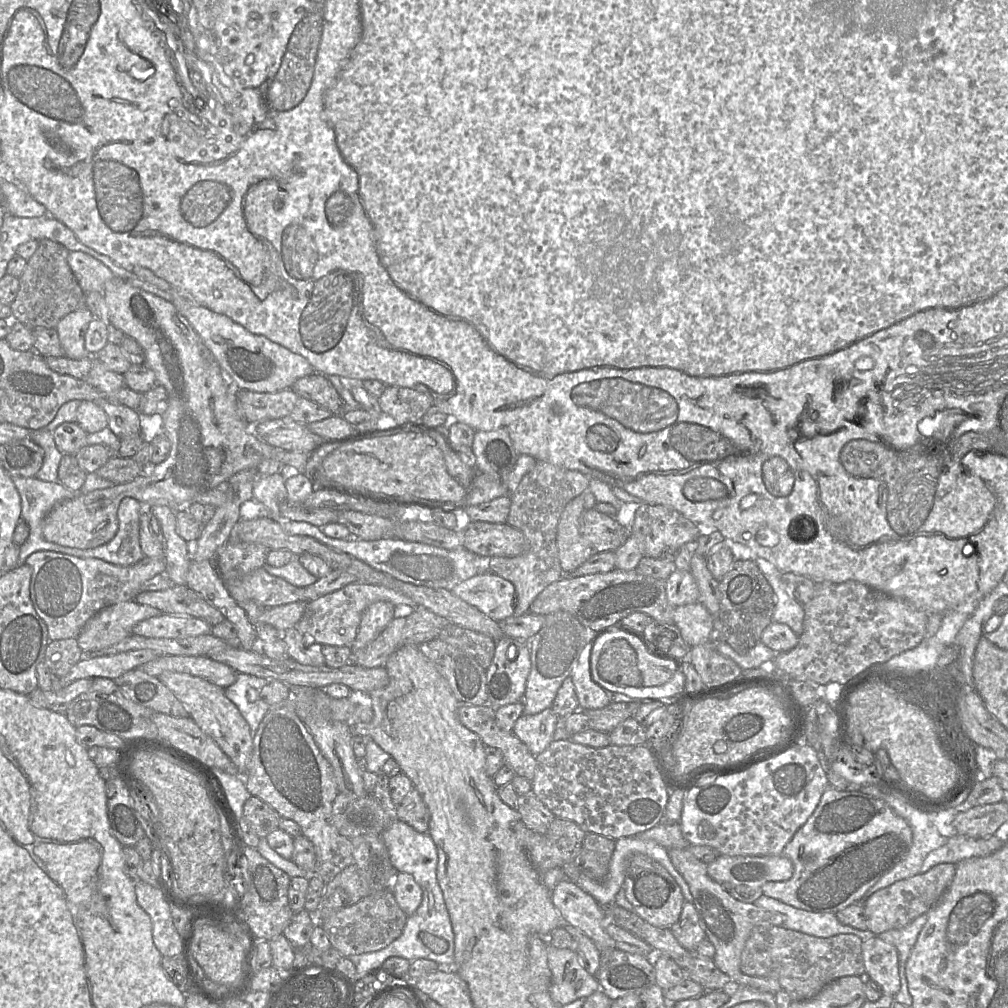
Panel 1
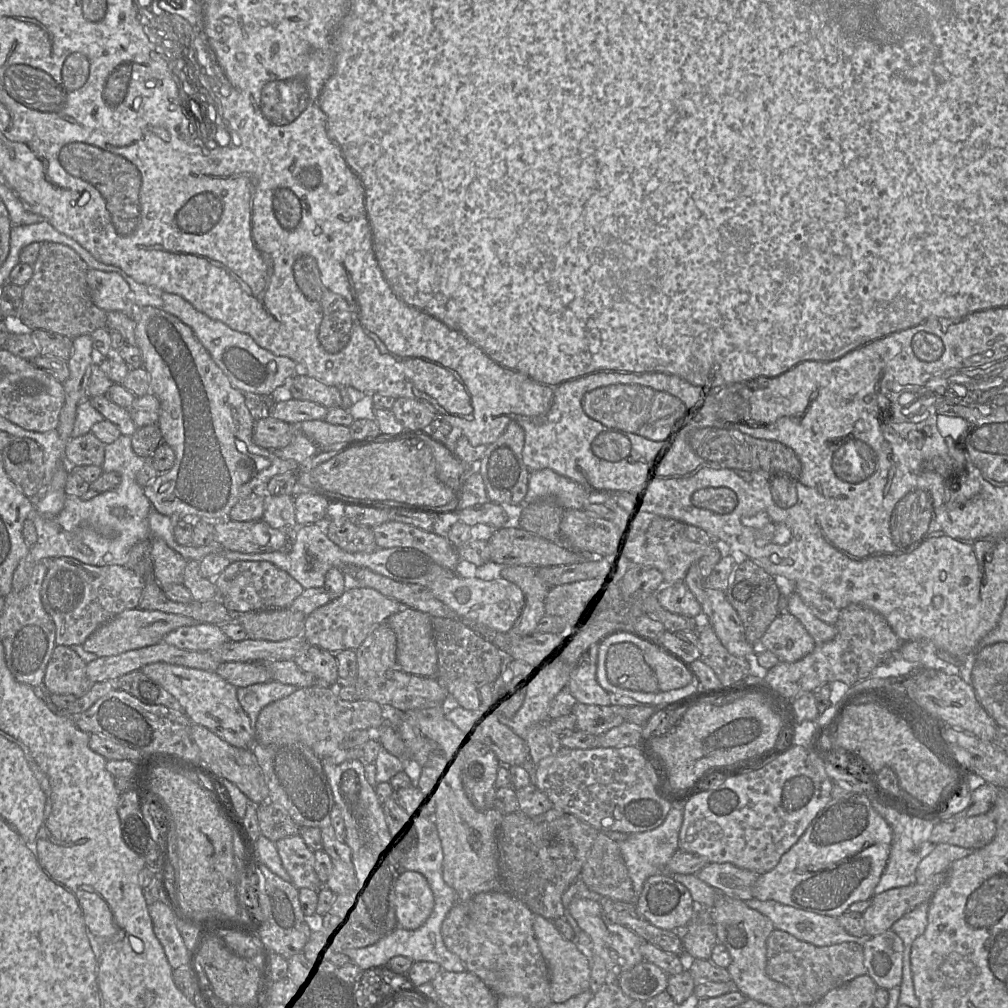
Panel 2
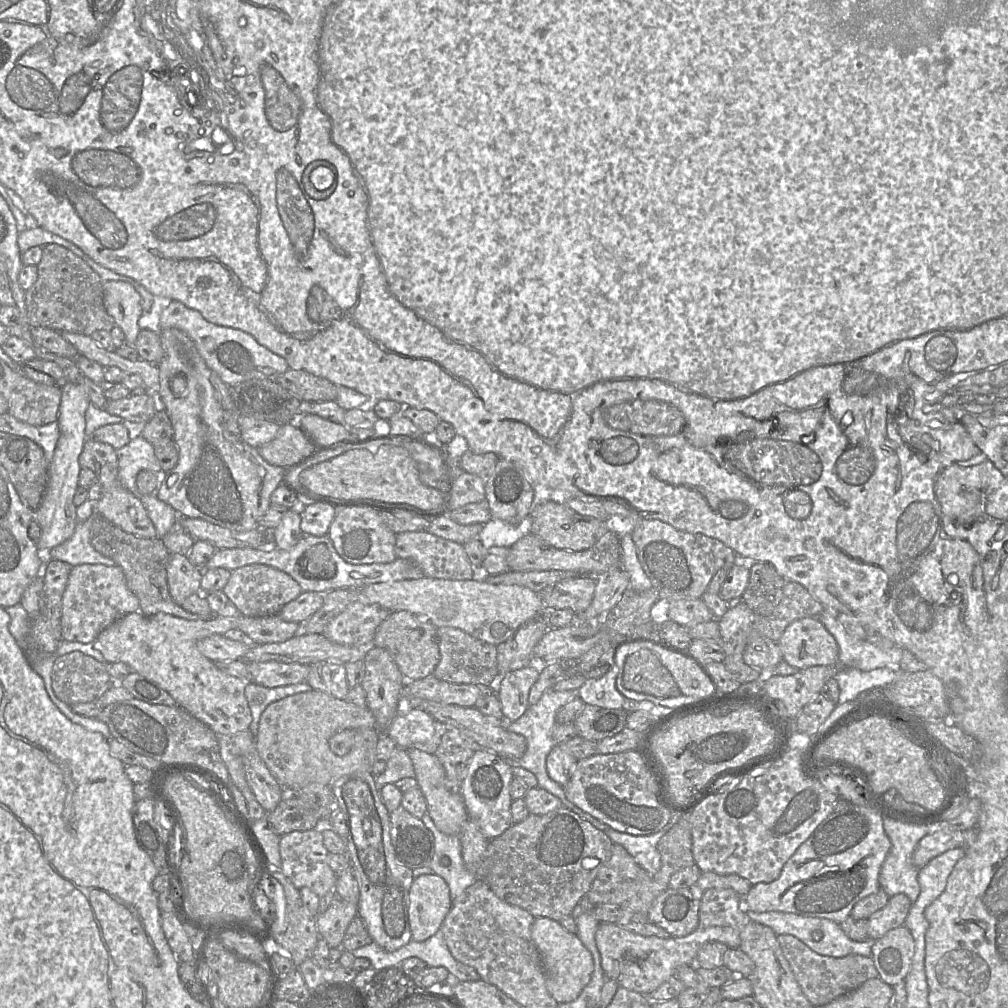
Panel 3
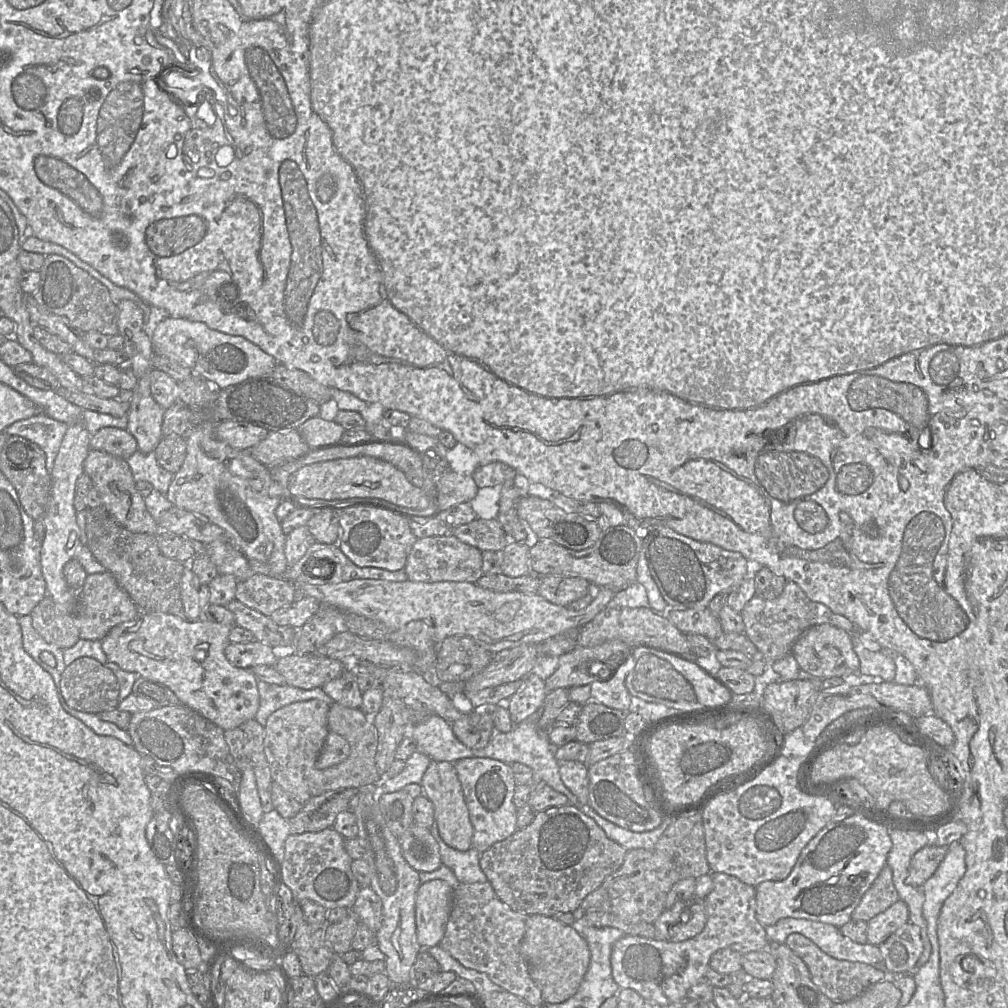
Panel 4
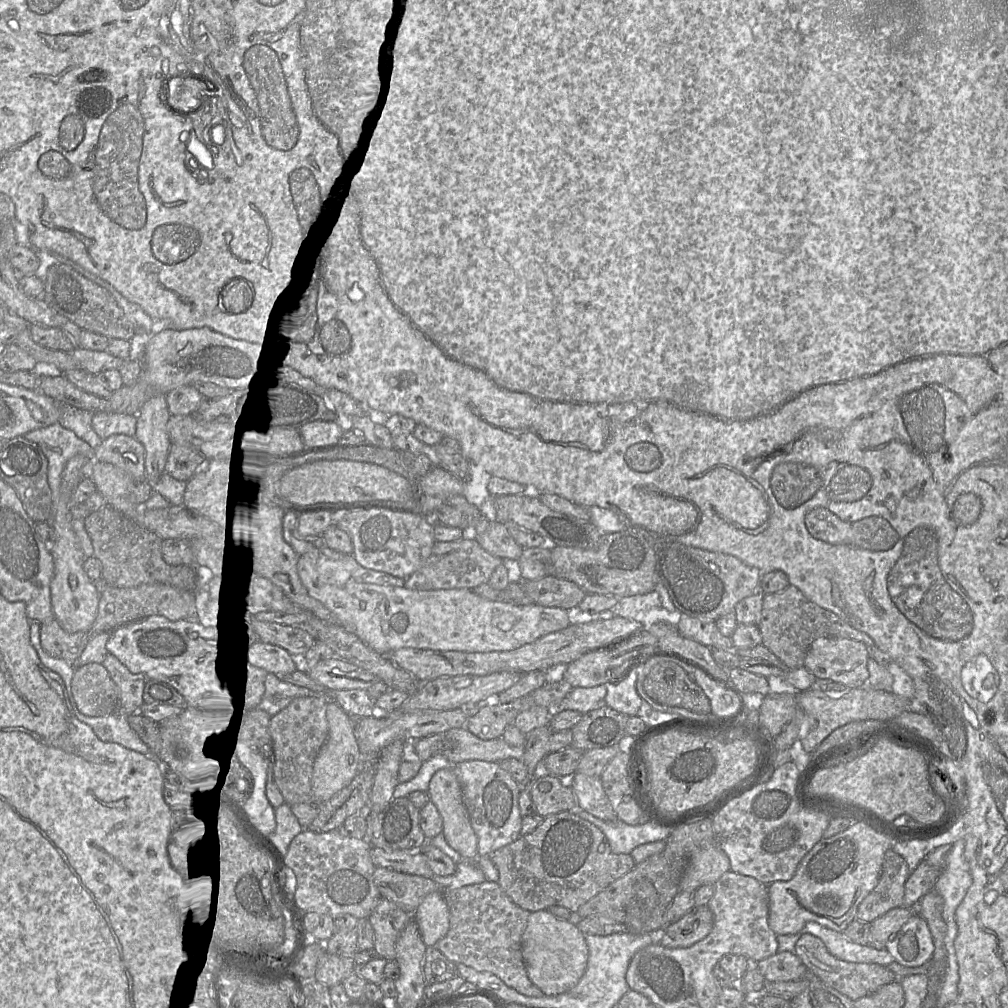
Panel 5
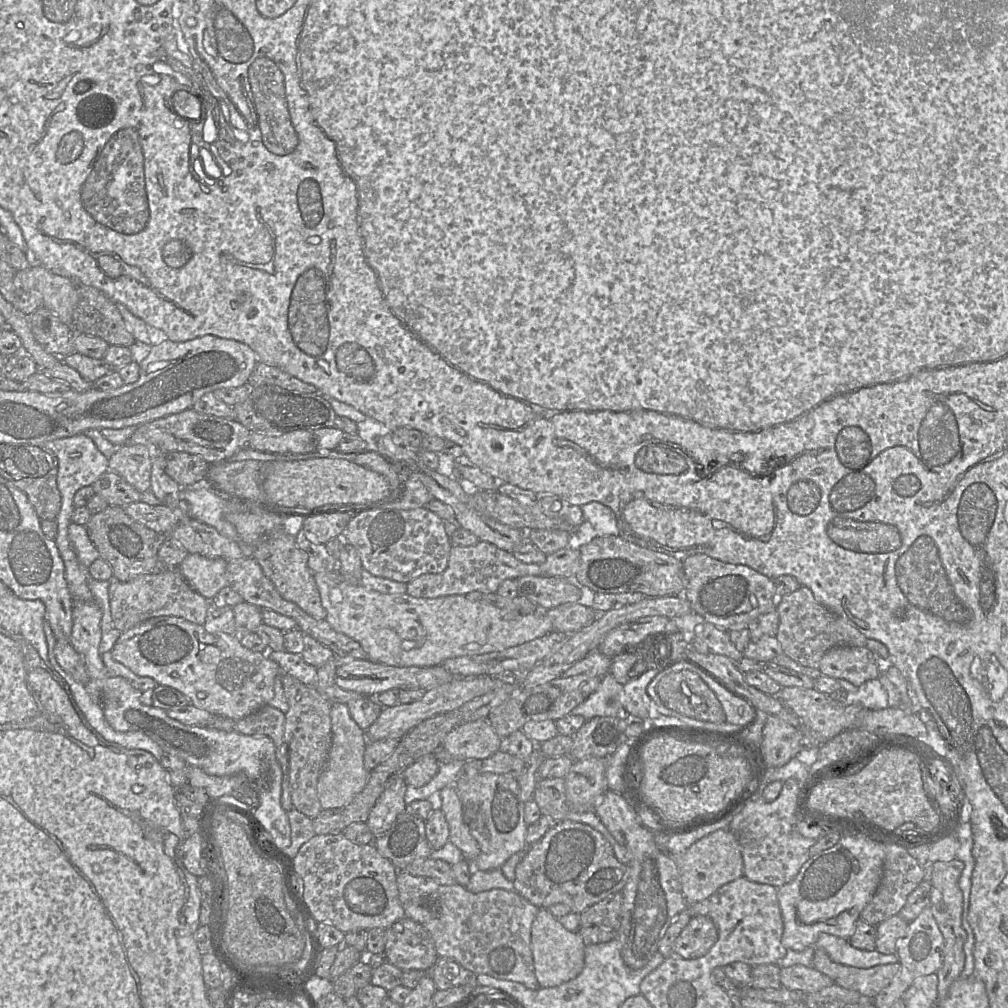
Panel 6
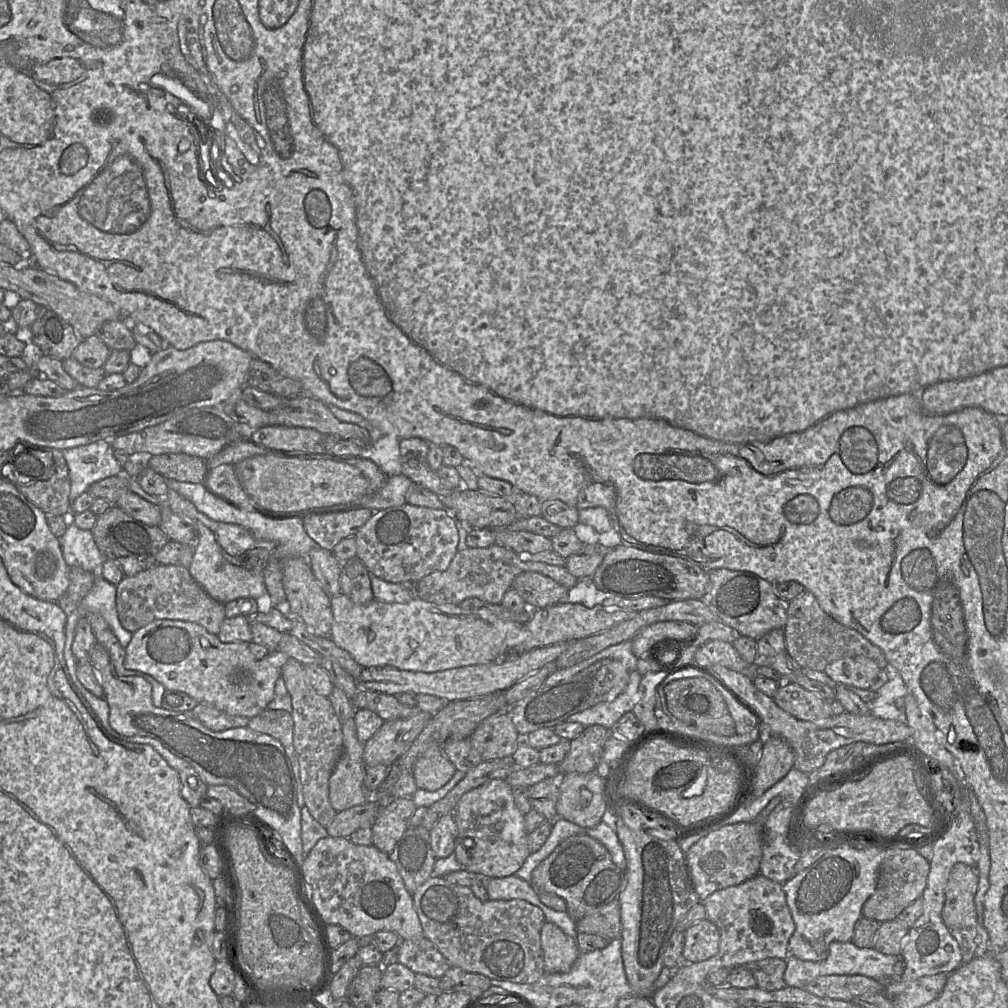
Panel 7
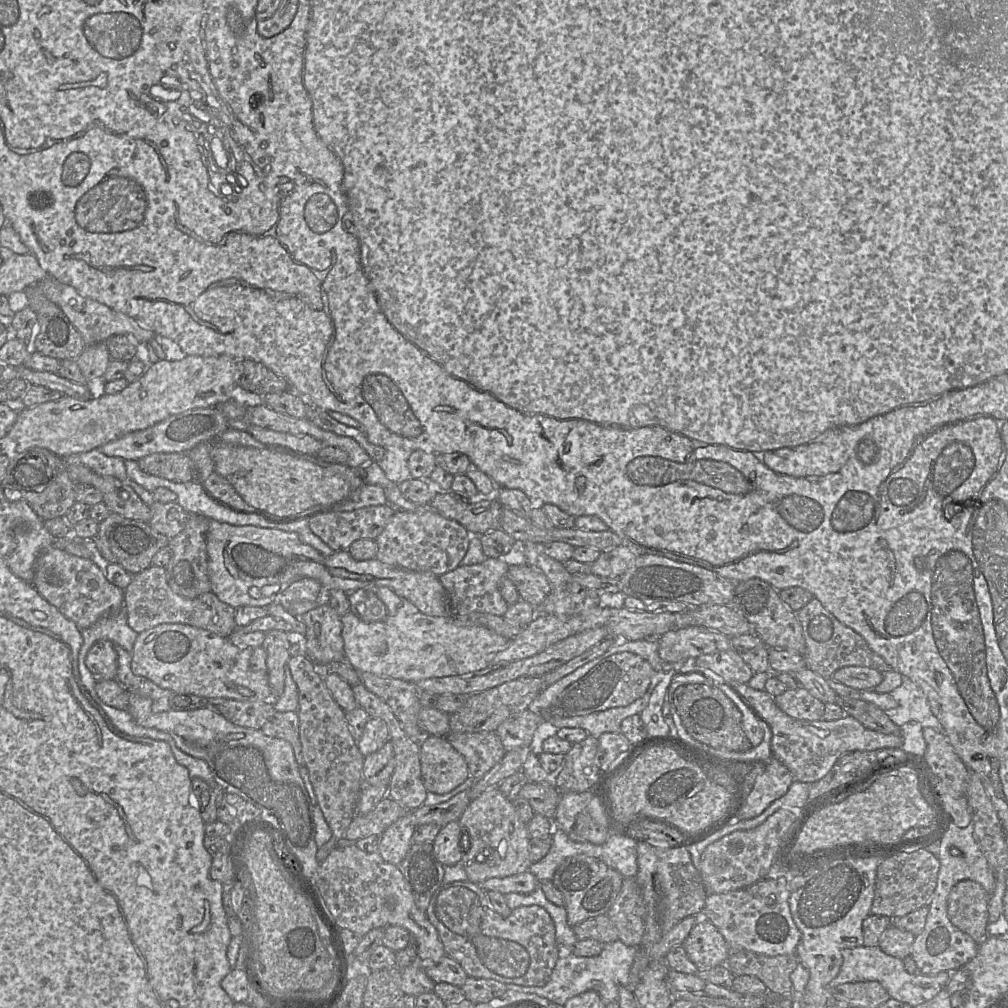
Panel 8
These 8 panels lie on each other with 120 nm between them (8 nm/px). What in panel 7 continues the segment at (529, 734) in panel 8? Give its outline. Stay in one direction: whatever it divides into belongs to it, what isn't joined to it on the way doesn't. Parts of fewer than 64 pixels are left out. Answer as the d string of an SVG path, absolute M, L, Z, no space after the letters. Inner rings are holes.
M507 711L482 720L469 737L483 761L510 758L522 739Z

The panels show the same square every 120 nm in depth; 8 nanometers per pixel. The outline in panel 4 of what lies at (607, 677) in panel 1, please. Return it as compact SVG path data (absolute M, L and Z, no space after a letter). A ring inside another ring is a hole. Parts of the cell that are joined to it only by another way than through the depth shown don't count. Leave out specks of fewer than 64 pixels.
M653 654L642 655L633 670L633 686L644 694L671 701L697 701L692 685L667 661Z

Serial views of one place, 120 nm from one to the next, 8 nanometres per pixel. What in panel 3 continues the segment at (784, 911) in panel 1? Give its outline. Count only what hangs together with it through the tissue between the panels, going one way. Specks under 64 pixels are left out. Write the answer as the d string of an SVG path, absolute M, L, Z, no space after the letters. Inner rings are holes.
M746 910L746 913L751 920L770 927L777 935L789 934L795 936L820 955L844 957L850 954L858 954L870 957L872 946L876 941L870 938L863 942L854 941L844 933L839 924L827 918L807 917L780 911L754 912Z

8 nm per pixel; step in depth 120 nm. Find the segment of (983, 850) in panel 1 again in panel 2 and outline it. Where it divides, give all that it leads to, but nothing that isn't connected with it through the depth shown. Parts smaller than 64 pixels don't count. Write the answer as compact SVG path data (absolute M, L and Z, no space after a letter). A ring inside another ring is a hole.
M947 843L937 844L934 850L919 863L916 883L923 884L933 875L946 872L952 862L967 857L977 849L963 848Z

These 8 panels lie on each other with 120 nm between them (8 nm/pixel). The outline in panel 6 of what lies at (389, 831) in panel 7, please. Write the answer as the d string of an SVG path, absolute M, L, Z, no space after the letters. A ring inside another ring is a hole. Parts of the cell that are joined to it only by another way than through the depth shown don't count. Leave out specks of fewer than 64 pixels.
M403 777L395 779L384 790L369 813L368 826L376 837L383 835L393 824L397 816L406 811L404 797L407 789Z

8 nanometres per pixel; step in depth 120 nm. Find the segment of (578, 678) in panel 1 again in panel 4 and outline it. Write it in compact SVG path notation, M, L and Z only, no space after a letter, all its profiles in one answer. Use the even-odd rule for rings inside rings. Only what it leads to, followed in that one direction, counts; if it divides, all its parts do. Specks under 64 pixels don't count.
M621 663L609 680L591 683L591 700L616 710L628 712L632 696L625 686L625 679L628 673L634 670L634 667L627 671L627 666Z

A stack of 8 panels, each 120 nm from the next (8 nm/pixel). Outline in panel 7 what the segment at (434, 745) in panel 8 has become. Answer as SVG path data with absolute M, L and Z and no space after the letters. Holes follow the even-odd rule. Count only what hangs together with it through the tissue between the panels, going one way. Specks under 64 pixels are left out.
M431 748L418 758L411 772L418 789L436 791L449 782L456 768L442 748Z

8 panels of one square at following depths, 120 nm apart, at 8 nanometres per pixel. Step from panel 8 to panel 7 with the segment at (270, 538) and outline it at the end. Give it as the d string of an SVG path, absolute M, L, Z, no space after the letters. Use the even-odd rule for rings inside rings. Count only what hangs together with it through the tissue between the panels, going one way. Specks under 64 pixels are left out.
M169 489L164 495L165 505L189 521L196 530L196 548L188 568L193 579L218 602L226 604L238 598L253 598L259 607L270 605L263 570L270 558L275 558L277 545L258 540L245 528L232 523L210 519L199 512L192 502Z

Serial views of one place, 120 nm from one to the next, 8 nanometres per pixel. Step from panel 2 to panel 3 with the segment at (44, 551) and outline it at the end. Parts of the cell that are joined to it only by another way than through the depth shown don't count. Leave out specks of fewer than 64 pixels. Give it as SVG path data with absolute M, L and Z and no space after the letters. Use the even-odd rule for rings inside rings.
M137 432L133 433L127 445L116 449L118 478L122 486L139 499L143 497L136 485L136 477L140 471L149 470L155 473L158 478L158 486L165 474L155 456L154 450L154 445ZM91 517L83 522L78 521L75 527L75 531L69 539L67 539L62 544L52 548L46 556L41 555L41 557L45 561L60 560L62 562L68 563L72 567L82 564L101 564L106 566L116 565L113 560L101 555L93 548L90 542L90 528L91 528Z

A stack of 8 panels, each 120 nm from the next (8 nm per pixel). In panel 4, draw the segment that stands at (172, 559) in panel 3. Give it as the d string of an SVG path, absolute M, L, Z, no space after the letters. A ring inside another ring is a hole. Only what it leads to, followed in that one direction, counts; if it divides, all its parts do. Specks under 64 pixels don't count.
M188 564L181 578L181 601L187 620L201 620L205 608L210 604L209 599L208 586L200 583Z

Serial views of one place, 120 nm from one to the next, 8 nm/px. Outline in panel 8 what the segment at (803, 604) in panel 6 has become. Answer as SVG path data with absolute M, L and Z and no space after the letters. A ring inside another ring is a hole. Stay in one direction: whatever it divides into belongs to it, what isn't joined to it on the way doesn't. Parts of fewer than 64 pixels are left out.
M813 598L807 605L796 612L805 639L803 658L806 667L825 679L831 679L835 671L847 666L861 666L887 673L892 668L885 660L873 652L864 638L853 629L845 626L829 611L817 598Z

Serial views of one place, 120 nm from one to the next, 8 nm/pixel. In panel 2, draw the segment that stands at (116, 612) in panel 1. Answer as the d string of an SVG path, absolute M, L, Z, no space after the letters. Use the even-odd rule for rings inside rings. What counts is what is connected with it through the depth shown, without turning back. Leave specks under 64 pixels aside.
M137 607L135 609L123 611L108 622L104 623L86 639L86 641L82 644L82 647L85 651L94 653L98 657L115 656L130 650L156 645L162 642L163 638L171 631L180 627L193 626L198 623L201 622L197 622L186 616L168 614L160 611L141 610Z

